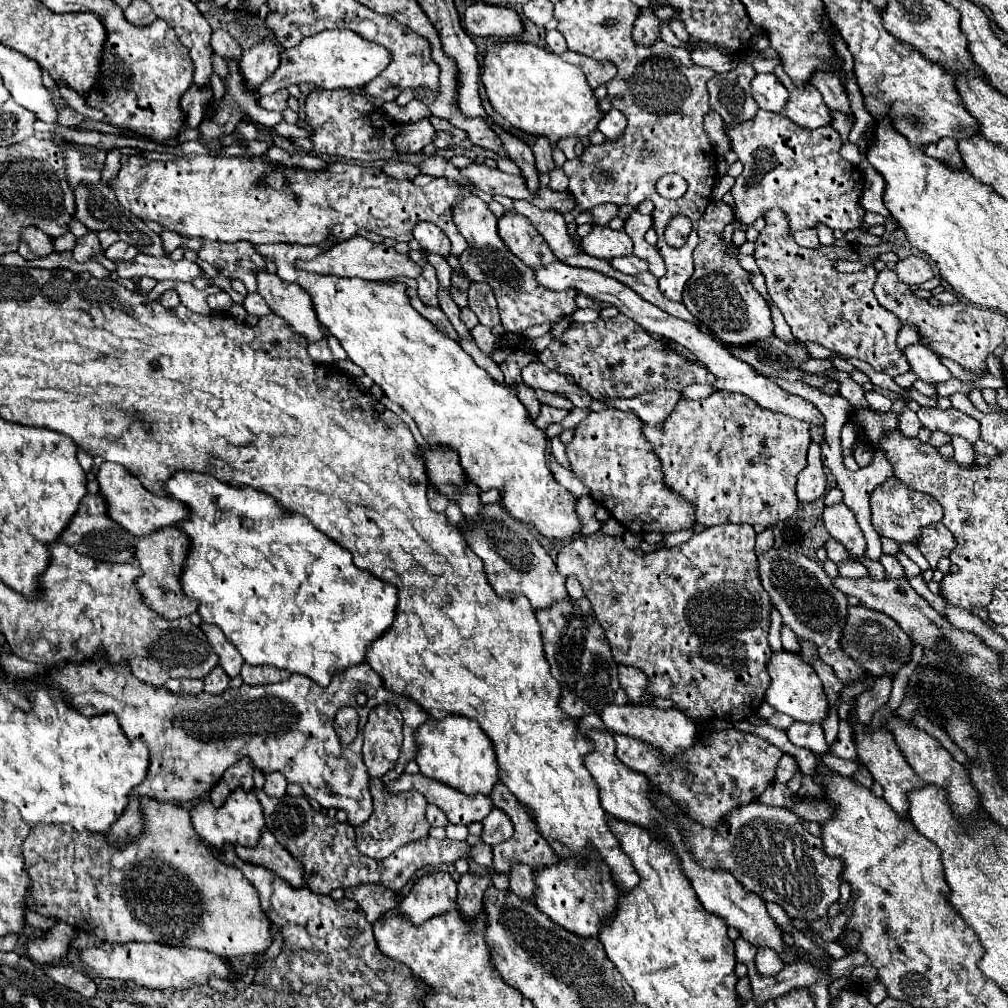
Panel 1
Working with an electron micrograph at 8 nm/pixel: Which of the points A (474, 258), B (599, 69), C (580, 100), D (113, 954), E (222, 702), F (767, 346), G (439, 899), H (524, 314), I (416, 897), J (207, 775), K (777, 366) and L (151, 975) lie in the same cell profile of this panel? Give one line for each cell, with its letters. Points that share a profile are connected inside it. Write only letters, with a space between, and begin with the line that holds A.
A H
B
C
D L
E J
F K
G I

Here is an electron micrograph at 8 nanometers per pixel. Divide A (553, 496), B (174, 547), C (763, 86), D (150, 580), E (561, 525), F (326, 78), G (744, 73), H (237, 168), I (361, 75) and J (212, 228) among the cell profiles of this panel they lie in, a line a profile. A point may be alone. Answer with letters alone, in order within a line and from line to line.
A E
B D
C
F I
G
H J

